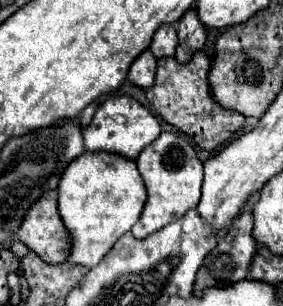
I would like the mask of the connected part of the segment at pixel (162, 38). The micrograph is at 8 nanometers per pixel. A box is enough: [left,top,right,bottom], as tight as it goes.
[150,25,178,59]

